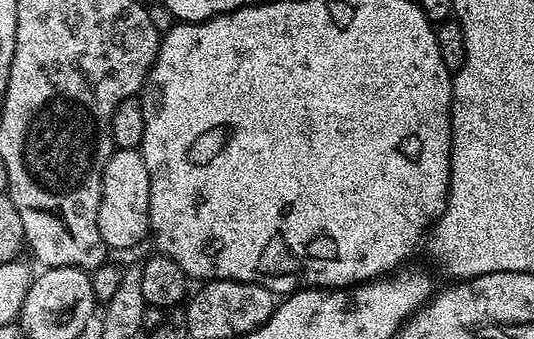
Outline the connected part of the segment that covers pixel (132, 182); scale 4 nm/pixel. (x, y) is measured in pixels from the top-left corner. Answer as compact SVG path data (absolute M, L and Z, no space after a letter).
M115 148L108 163L104 163L98 226L104 243L111 250L130 249L147 240L150 232L150 184L148 167L144 167L144 159L138 149Z

